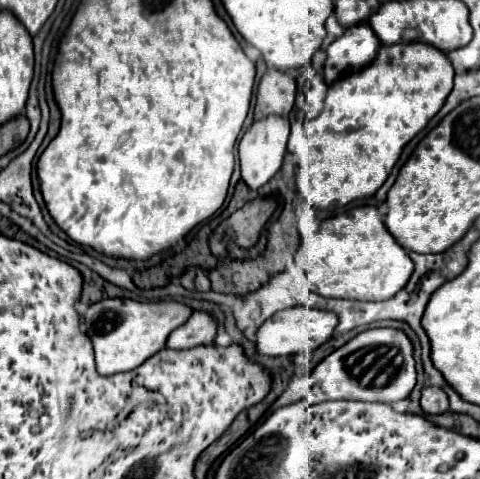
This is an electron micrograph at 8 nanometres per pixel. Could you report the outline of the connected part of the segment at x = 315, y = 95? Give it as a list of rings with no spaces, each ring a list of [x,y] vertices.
[[[316,74],[308,86],[306,86],[306,116],[316,118],[320,114],[320,108],[324,106],[324,92],[326,92],[326,82],[322,74]]]

